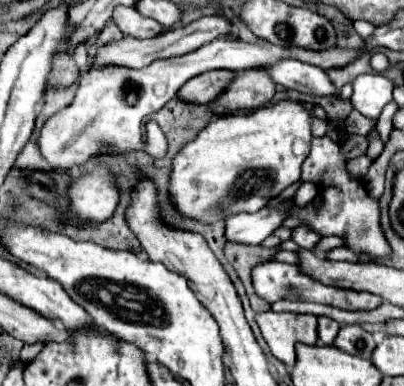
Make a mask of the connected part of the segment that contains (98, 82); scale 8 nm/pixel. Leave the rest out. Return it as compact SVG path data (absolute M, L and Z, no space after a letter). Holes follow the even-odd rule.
M217 38L201 46L199 50L177 56L177 58L153 61L149 66L135 70L123 66L101 66L101 70L87 70L79 82L77 96L71 106L51 116L39 134L39 148L43 158L47 160L45 170L77 170L95 154L115 154L123 150L139 150L143 146L141 140L141 124L147 114L157 112L163 108L179 88L197 74L225 68L225 70L245 70L255 66L267 66L281 58L295 58L323 70L329 68L343 68L357 58L357 50L351 48L331 48L323 52L313 52L305 48L281 48L281 46L259 46L247 44L243 40L229 40ZM129 94L135 94L135 104L129 104Z

